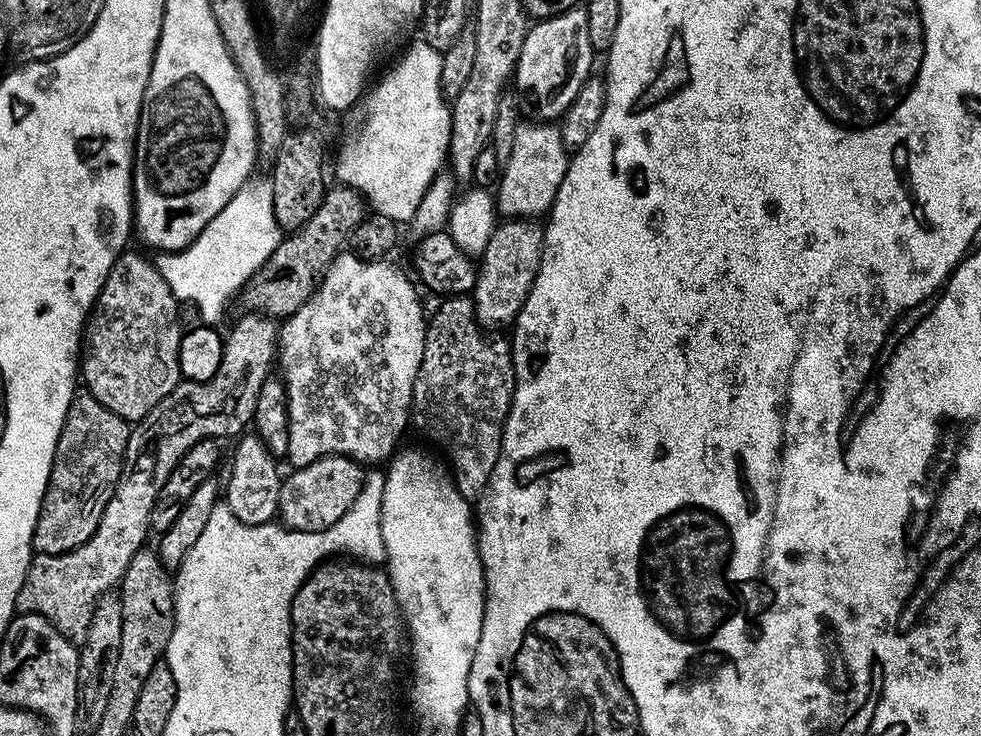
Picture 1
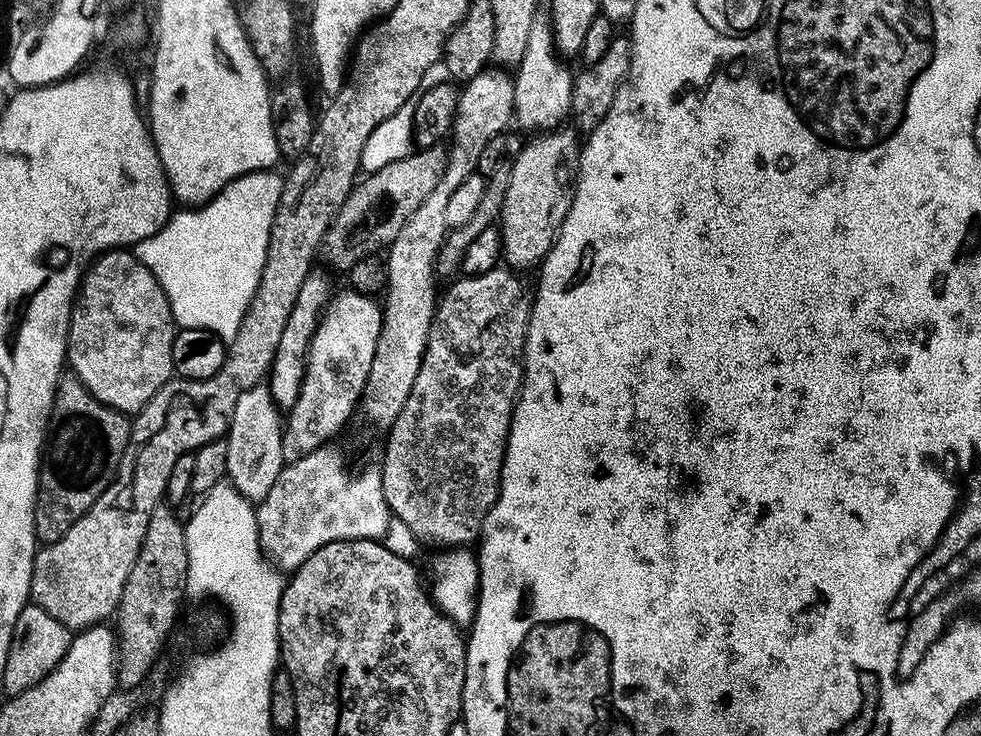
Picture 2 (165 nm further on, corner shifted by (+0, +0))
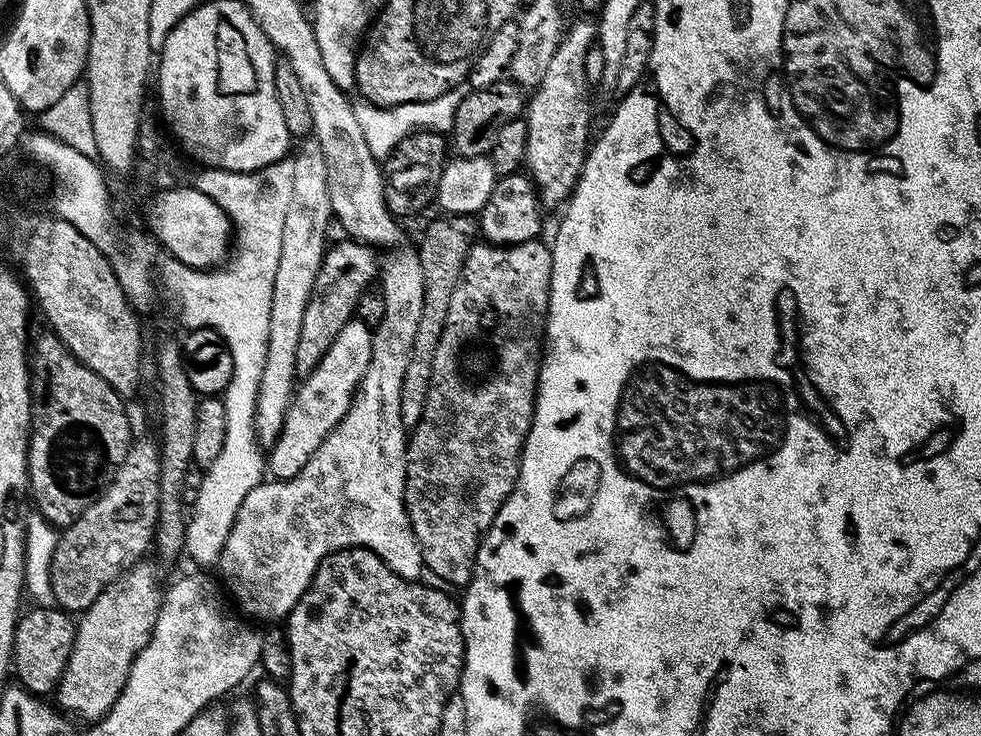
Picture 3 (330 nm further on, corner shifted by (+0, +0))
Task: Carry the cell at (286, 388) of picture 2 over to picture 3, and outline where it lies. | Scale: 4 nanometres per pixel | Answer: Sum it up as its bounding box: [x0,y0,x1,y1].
[296,239,378,378]

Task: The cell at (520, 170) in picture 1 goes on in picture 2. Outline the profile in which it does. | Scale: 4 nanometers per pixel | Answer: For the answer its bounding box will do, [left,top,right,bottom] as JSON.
[514,7,573,134]

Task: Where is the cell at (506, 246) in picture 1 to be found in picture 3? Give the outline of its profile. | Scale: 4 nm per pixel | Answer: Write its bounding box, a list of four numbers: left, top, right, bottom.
[524,19,596,209]

